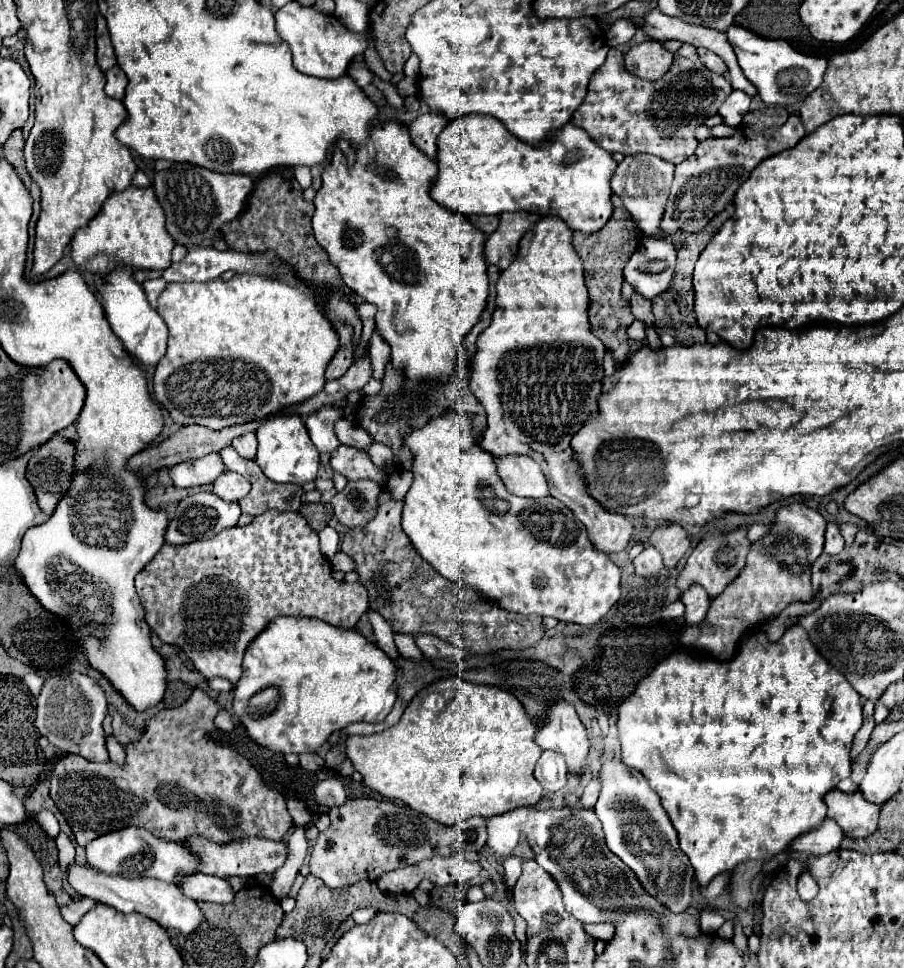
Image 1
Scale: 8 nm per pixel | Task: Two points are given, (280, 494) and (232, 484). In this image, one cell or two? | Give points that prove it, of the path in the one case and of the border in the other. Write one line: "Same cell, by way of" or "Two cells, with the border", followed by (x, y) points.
Two cells, with the border (225, 470), (236, 472), (250, 482), (250, 492), (239, 502)

